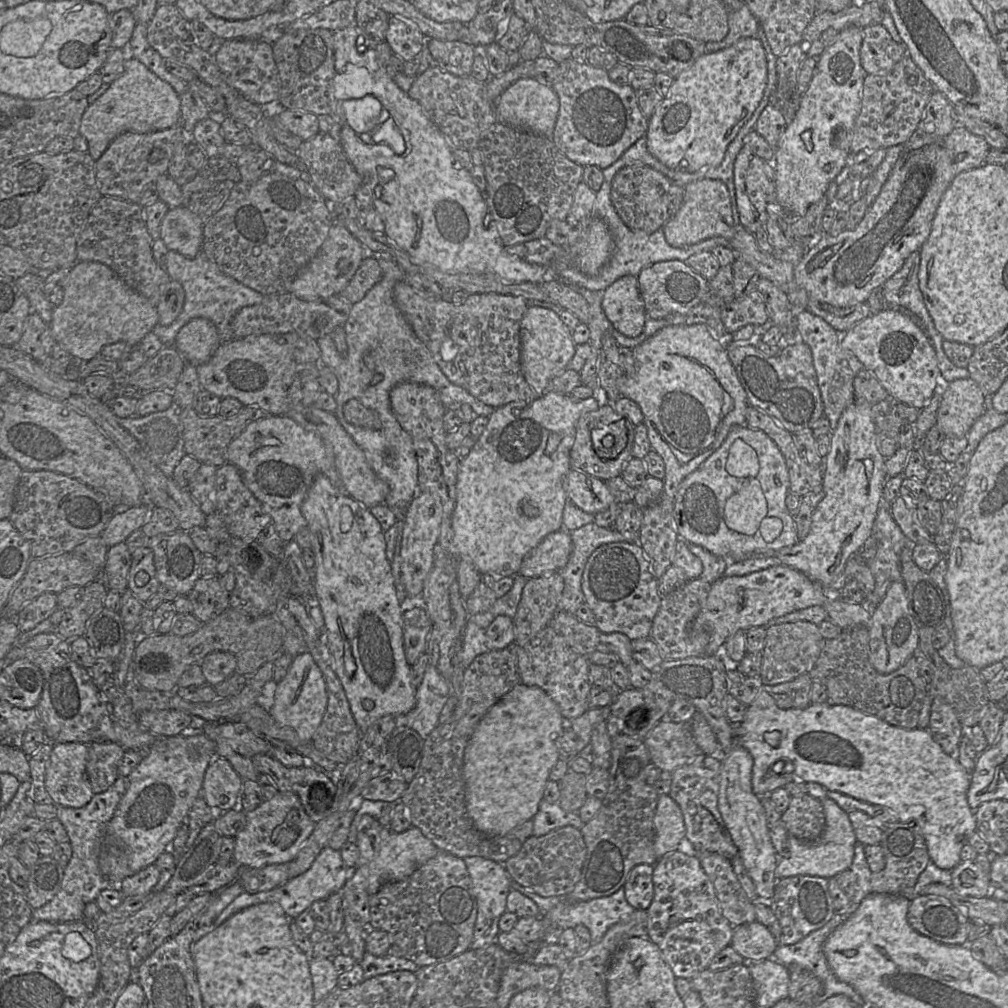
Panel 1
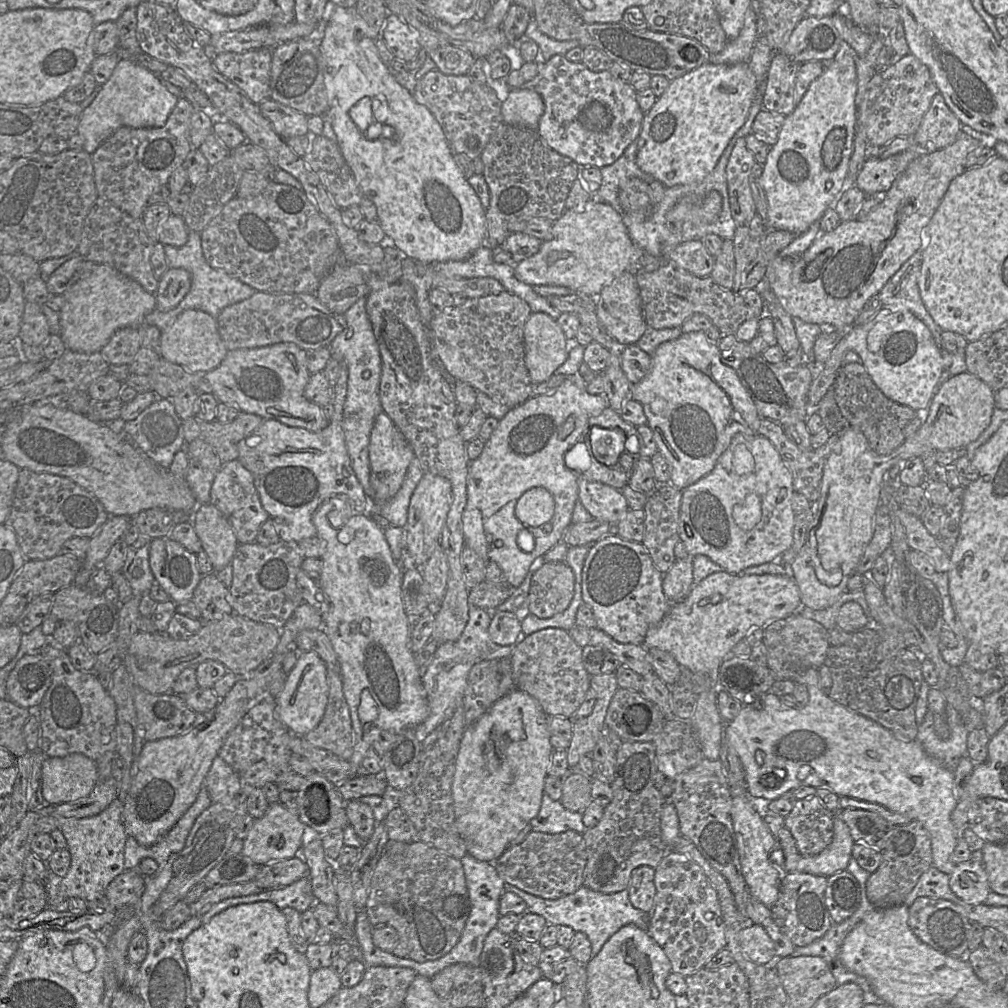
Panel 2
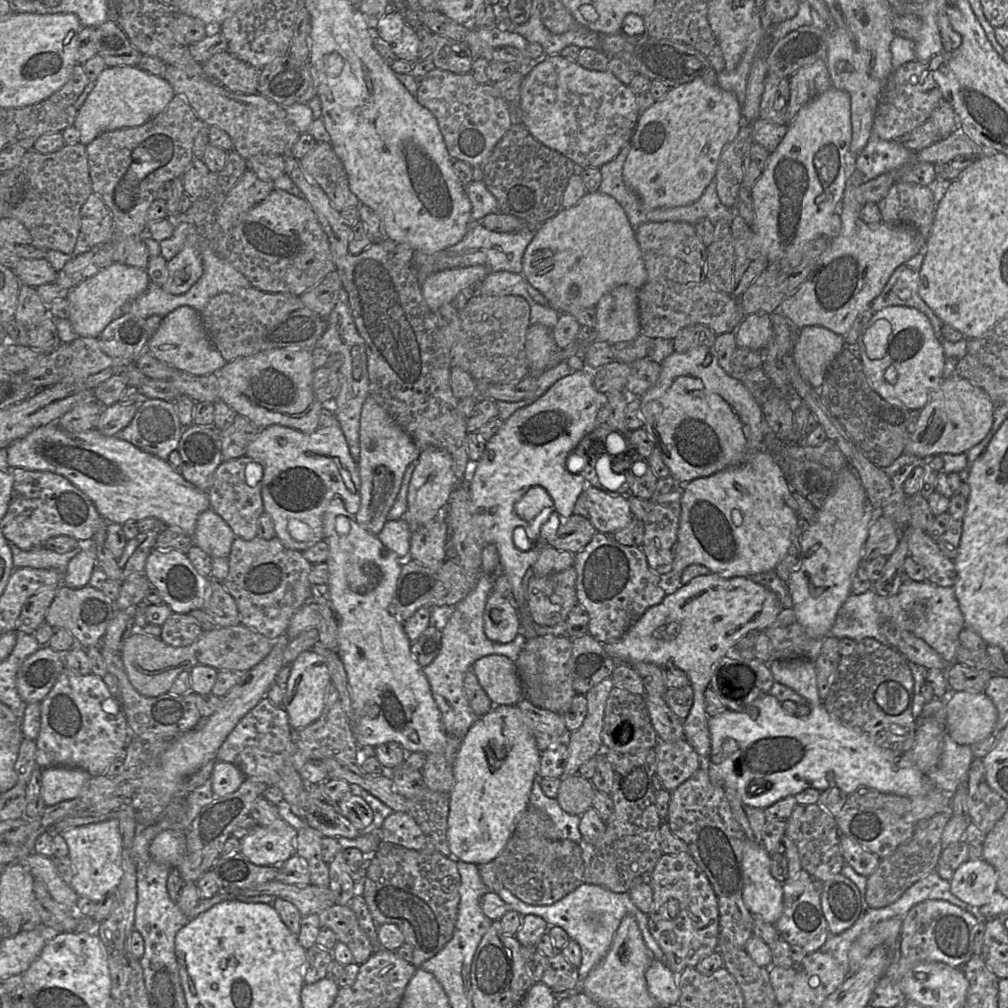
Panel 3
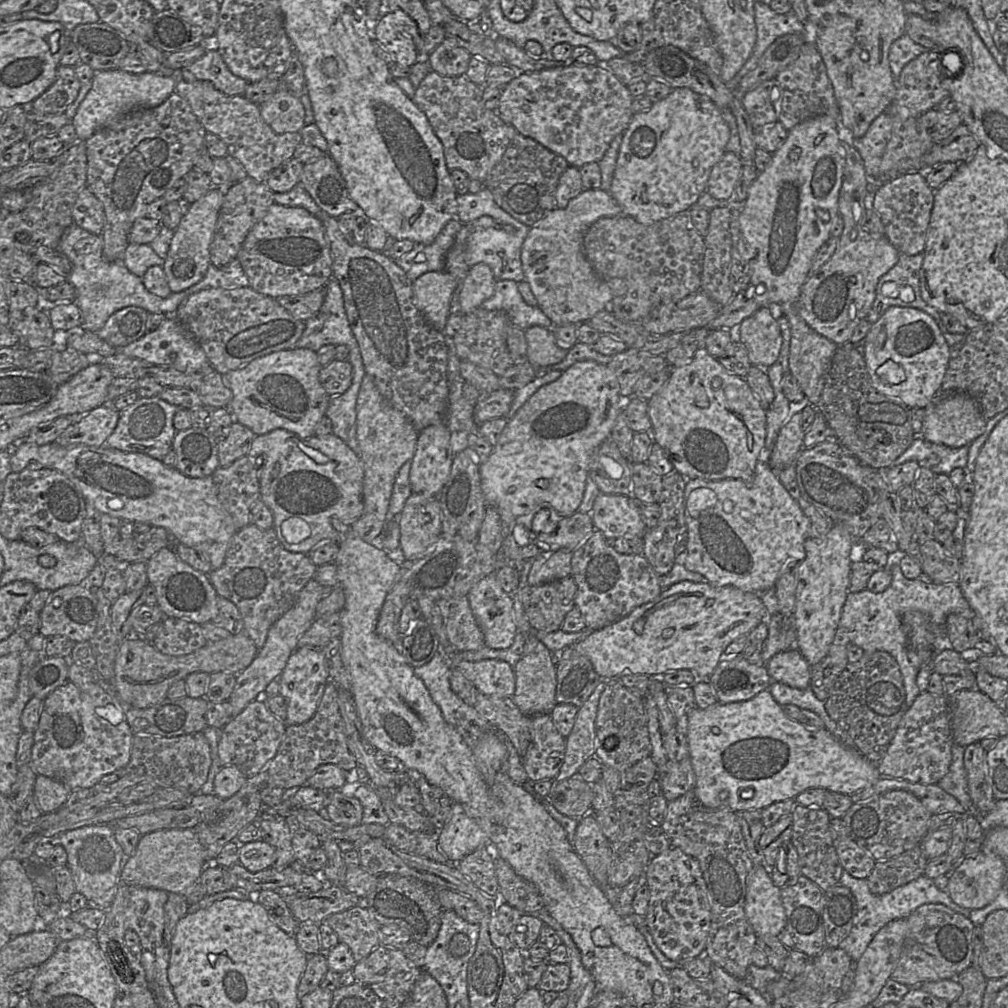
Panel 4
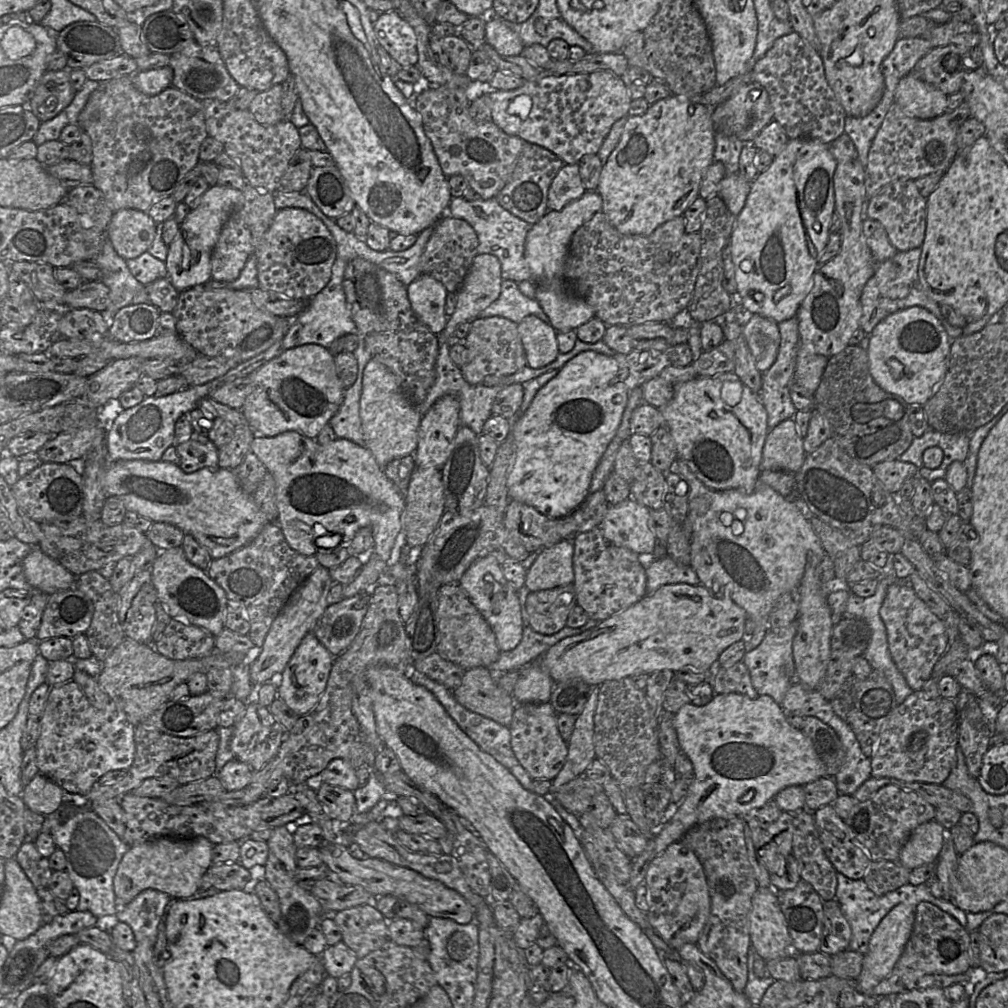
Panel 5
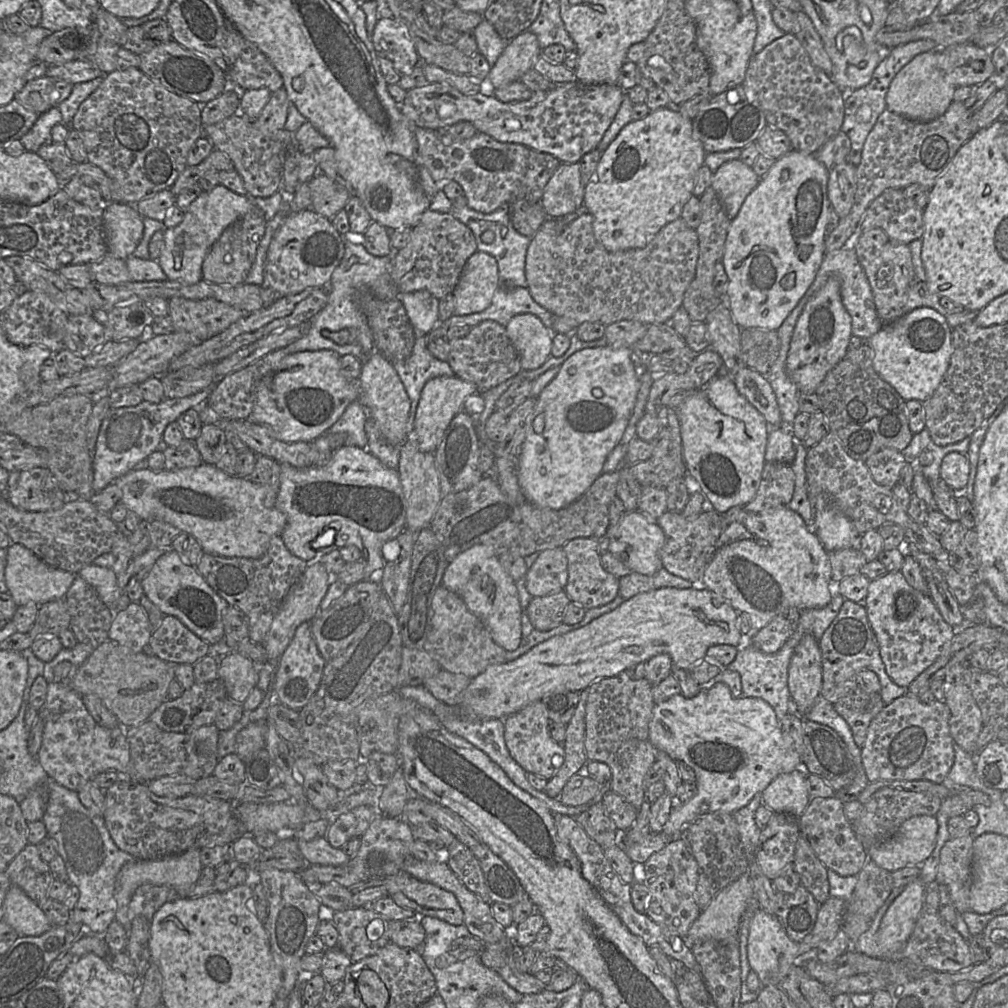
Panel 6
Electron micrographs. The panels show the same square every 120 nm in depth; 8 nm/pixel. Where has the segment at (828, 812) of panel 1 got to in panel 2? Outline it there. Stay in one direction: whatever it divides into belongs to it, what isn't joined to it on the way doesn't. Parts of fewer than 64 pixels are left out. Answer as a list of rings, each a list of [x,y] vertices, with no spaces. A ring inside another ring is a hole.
[[[838,812],[834,813],[833,830],[831,843],[821,853],[815,856],[801,856],[790,872],[829,877],[846,870],[849,860],[852,858],[852,847],[855,841]]]

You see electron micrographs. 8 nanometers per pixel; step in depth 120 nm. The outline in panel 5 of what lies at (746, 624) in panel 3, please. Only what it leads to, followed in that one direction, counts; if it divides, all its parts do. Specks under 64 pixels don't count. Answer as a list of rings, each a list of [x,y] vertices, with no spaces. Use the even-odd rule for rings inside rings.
[[[666,584],[627,609],[600,621],[595,627],[560,640],[539,661],[555,683],[580,678],[590,686],[599,686],[605,681],[620,680],[635,674],[650,675],[664,669],[673,672],[683,667],[698,671],[714,670],[721,652],[743,639],[747,618],[746,611],[731,599],[728,590],[719,598],[702,584]]]

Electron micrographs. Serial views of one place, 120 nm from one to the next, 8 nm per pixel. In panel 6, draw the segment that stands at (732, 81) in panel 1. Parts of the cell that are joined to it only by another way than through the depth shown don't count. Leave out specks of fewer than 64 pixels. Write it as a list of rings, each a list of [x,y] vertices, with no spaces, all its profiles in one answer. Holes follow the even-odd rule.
[[[668,107],[651,111],[640,120],[628,123],[602,153],[597,169],[585,185],[583,206],[594,217],[596,239],[610,252],[641,249],[670,222],[680,218],[683,207],[693,195],[699,169],[706,151],[693,133],[692,119]]]

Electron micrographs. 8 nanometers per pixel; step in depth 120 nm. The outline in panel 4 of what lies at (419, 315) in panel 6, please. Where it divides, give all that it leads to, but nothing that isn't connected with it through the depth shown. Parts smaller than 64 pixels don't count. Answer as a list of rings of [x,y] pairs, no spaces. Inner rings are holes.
[[[430,271],[413,281],[417,308],[438,331],[446,326],[450,313],[450,300],[459,288],[456,279],[446,271]]]

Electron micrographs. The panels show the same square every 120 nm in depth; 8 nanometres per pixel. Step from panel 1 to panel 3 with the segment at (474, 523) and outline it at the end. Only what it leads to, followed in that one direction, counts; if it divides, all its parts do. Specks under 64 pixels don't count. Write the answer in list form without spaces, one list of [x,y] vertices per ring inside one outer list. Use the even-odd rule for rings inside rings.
[[[588,368],[575,371],[558,380],[533,403],[516,410],[486,442],[482,458],[470,470],[469,491],[477,525],[484,543],[494,544],[498,550],[500,566],[512,586],[511,599],[520,613],[526,613],[523,578],[546,546],[540,540],[528,551],[515,546],[514,529],[528,523],[517,515],[515,504],[531,487],[538,485],[551,496],[560,520],[574,514],[576,501],[587,483],[582,474],[569,472],[567,460],[587,434],[607,422],[609,414],[607,395],[595,389],[593,378],[594,371]]]

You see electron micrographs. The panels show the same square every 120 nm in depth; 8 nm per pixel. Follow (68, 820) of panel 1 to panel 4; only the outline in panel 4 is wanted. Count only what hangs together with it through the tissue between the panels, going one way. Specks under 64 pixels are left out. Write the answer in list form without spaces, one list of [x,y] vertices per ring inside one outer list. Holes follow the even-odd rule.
[[[87,825],[60,833],[55,843],[62,845],[67,853],[69,868],[75,885],[75,892],[81,893],[89,902],[107,910],[113,902],[120,873],[127,856],[116,841],[111,825]]]

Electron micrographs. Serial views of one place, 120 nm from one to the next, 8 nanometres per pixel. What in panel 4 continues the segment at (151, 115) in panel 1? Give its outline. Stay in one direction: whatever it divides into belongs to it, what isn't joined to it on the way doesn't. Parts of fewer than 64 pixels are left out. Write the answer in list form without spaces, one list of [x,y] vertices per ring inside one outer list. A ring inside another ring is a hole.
[[[114,68],[95,71],[92,87],[71,120],[76,136],[86,141],[102,128],[121,130],[124,118],[138,109],[154,108],[162,104],[175,91],[175,80],[153,72],[129,73]]]

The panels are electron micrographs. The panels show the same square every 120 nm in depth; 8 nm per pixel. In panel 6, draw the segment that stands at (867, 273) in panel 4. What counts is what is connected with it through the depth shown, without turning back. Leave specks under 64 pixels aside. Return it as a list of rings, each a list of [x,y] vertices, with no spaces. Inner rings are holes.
[[[842,131],[815,154],[828,171],[828,198],[840,218],[849,214],[856,191],[856,166],[849,161],[851,142]],[[830,277],[808,300],[795,325],[786,359],[786,372],[800,393],[815,393],[826,374],[848,351],[852,336],[851,316],[842,303],[840,289],[840,280]]]

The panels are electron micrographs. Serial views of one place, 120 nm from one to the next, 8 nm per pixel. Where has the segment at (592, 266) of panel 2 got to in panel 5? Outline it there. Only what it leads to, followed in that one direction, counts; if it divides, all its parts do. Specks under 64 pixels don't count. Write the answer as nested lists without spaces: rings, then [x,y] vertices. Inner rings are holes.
[[[586,190],[584,195],[562,210],[549,210],[536,224],[530,227],[525,243],[525,259],[536,285],[535,299],[557,332],[576,330],[595,317],[594,309],[581,297],[573,294],[564,279],[564,266],[569,246],[575,231],[602,211],[603,200],[597,190]]]

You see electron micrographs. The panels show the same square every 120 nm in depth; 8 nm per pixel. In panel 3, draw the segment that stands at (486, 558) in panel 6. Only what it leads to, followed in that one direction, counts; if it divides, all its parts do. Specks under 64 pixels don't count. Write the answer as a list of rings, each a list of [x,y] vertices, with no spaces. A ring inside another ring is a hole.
[[[492,591],[484,610],[484,630],[487,638],[497,643],[509,643],[521,632],[521,613],[512,599]]]

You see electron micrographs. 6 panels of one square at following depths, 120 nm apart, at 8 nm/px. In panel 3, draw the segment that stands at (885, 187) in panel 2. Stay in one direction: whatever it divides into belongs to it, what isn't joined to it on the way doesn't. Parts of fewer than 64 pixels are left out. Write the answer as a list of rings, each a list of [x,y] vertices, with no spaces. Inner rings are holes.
[[[873,132],[865,148],[856,158],[856,167],[862,175],[864,183],[892,171],[901,171],[898,181],[922,186],[930,185],[936,178],[936,170],[933,164],[918,161],[916,152],[905,148],[898,140],[884,140]]]

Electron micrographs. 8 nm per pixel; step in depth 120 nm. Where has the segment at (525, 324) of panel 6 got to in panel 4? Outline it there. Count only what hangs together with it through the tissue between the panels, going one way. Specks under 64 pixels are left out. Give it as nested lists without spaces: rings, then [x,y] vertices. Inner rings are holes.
[[[531,326],[525,330],[528,362],[536,369],[544,369],[560,363],[566,350],[556,343],[554,328]]]

